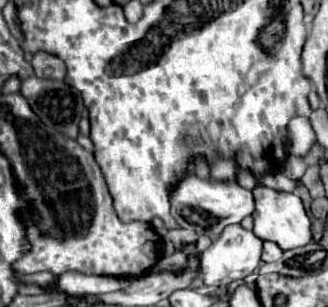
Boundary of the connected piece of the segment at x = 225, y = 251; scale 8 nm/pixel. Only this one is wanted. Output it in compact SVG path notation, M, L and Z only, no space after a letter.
M232 224L224 228L218 240L214 240L200 256L202 266L202 280L206 286L228 286L234 280L242 280L252 274L260 266L262 254L262 240L254 234L244 230L240 224Z

